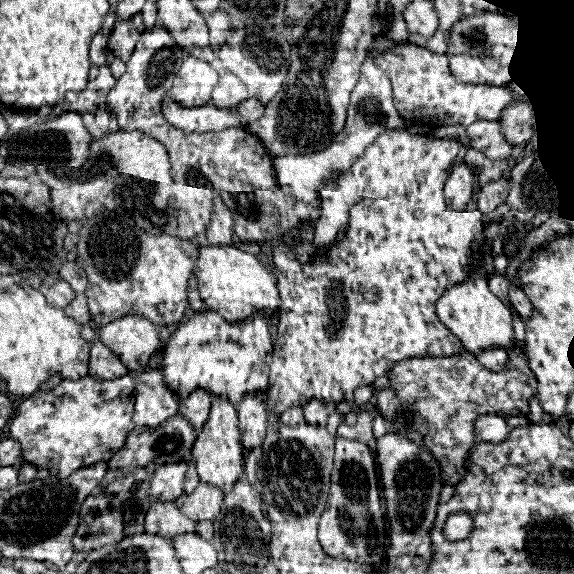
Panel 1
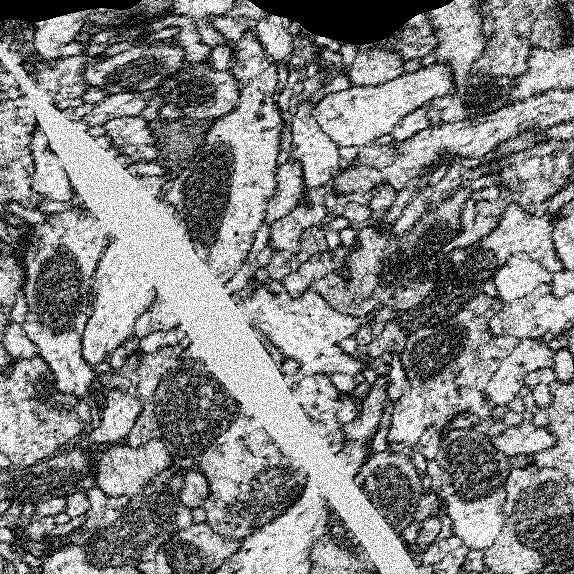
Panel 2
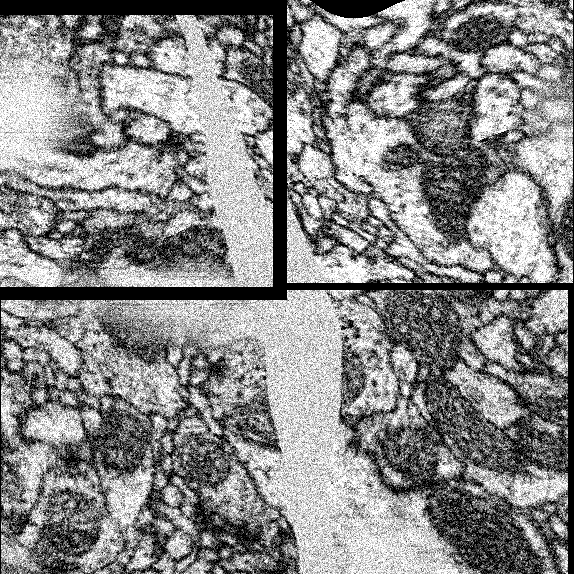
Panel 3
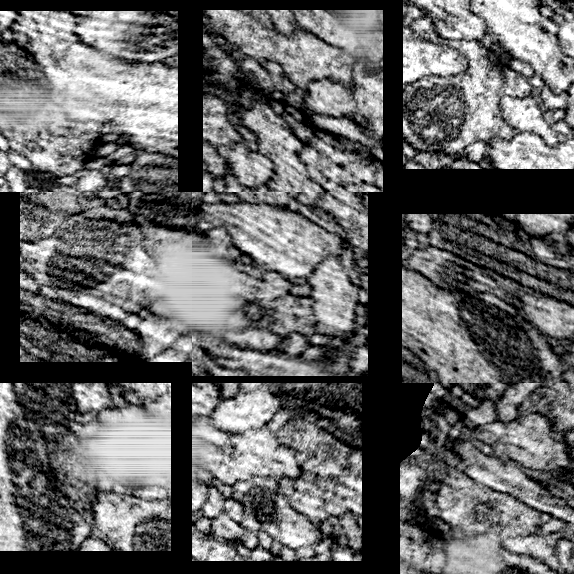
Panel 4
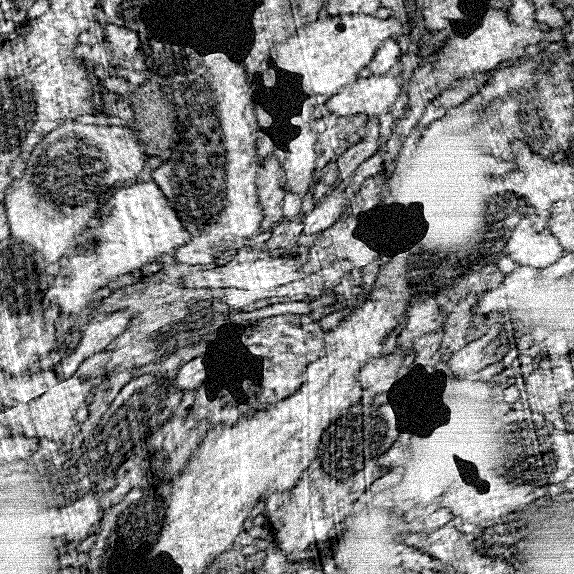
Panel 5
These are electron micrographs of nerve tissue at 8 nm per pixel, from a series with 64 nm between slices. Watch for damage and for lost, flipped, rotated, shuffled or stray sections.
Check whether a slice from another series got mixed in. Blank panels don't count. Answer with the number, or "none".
1

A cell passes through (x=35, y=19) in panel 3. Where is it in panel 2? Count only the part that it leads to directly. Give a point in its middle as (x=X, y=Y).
(x=517, y=21)

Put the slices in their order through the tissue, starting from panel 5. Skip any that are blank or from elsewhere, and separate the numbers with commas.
5, 4, 2, 3

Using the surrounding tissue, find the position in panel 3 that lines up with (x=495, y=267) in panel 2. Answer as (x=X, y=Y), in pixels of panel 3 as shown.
(x=59, y=267)

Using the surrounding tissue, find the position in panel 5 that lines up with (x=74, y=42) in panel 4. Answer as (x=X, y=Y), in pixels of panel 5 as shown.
(x=302, y=392)

